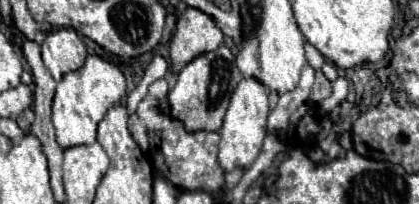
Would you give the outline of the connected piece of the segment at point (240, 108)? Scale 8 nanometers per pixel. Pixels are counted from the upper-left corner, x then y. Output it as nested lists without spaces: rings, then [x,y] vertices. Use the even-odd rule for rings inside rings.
[[[243,78],[231,96],[231,104],[227,108],[227,114],[225,114],[225,120],[221,126],[219,164],[225,172],[229,172],[237,166],[249,168],[253,164],[253,160],[261,152],[261,144],[263,144],[265,134],[267,134],[267,130],[265,130],[267,114],[269,114],[267,88],[255,78]]]

